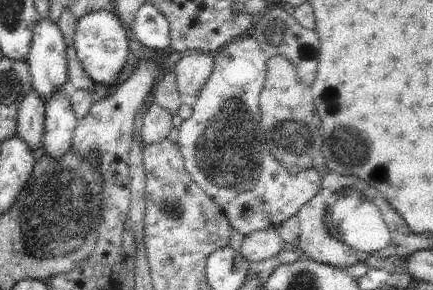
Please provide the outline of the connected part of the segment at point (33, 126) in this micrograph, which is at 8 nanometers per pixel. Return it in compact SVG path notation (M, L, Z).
M31 89L22 100L17 113L16 133L32 151L42 143L45 122L44 103L44 99Z

